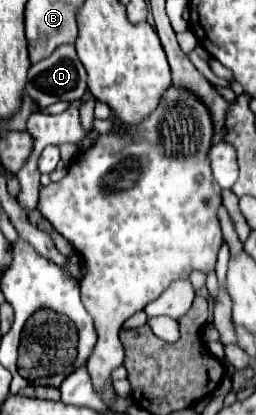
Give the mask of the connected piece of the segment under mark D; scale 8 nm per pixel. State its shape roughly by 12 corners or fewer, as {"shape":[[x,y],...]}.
{"shape":[[75,46],[29,68],[25,90],[41,108],[81,100],[87,72]]}

